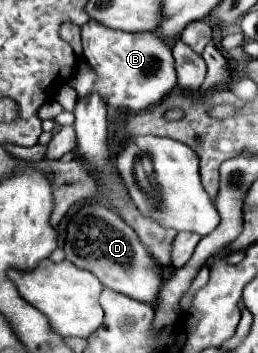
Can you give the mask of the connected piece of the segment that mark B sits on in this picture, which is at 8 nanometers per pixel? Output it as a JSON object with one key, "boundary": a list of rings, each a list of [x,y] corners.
{"boundary":[[[89,20],[81,26],[81,40],[83,56],[97,74],[97,80],[93,84],[75,84],[79,86],[79,96],[97,90],[109,106],[139,112],[149,108],[151,104],[157,104],[177,86],[171,46],[153,32],[127,34],[119,30],[109,30],[99,22]]]}

